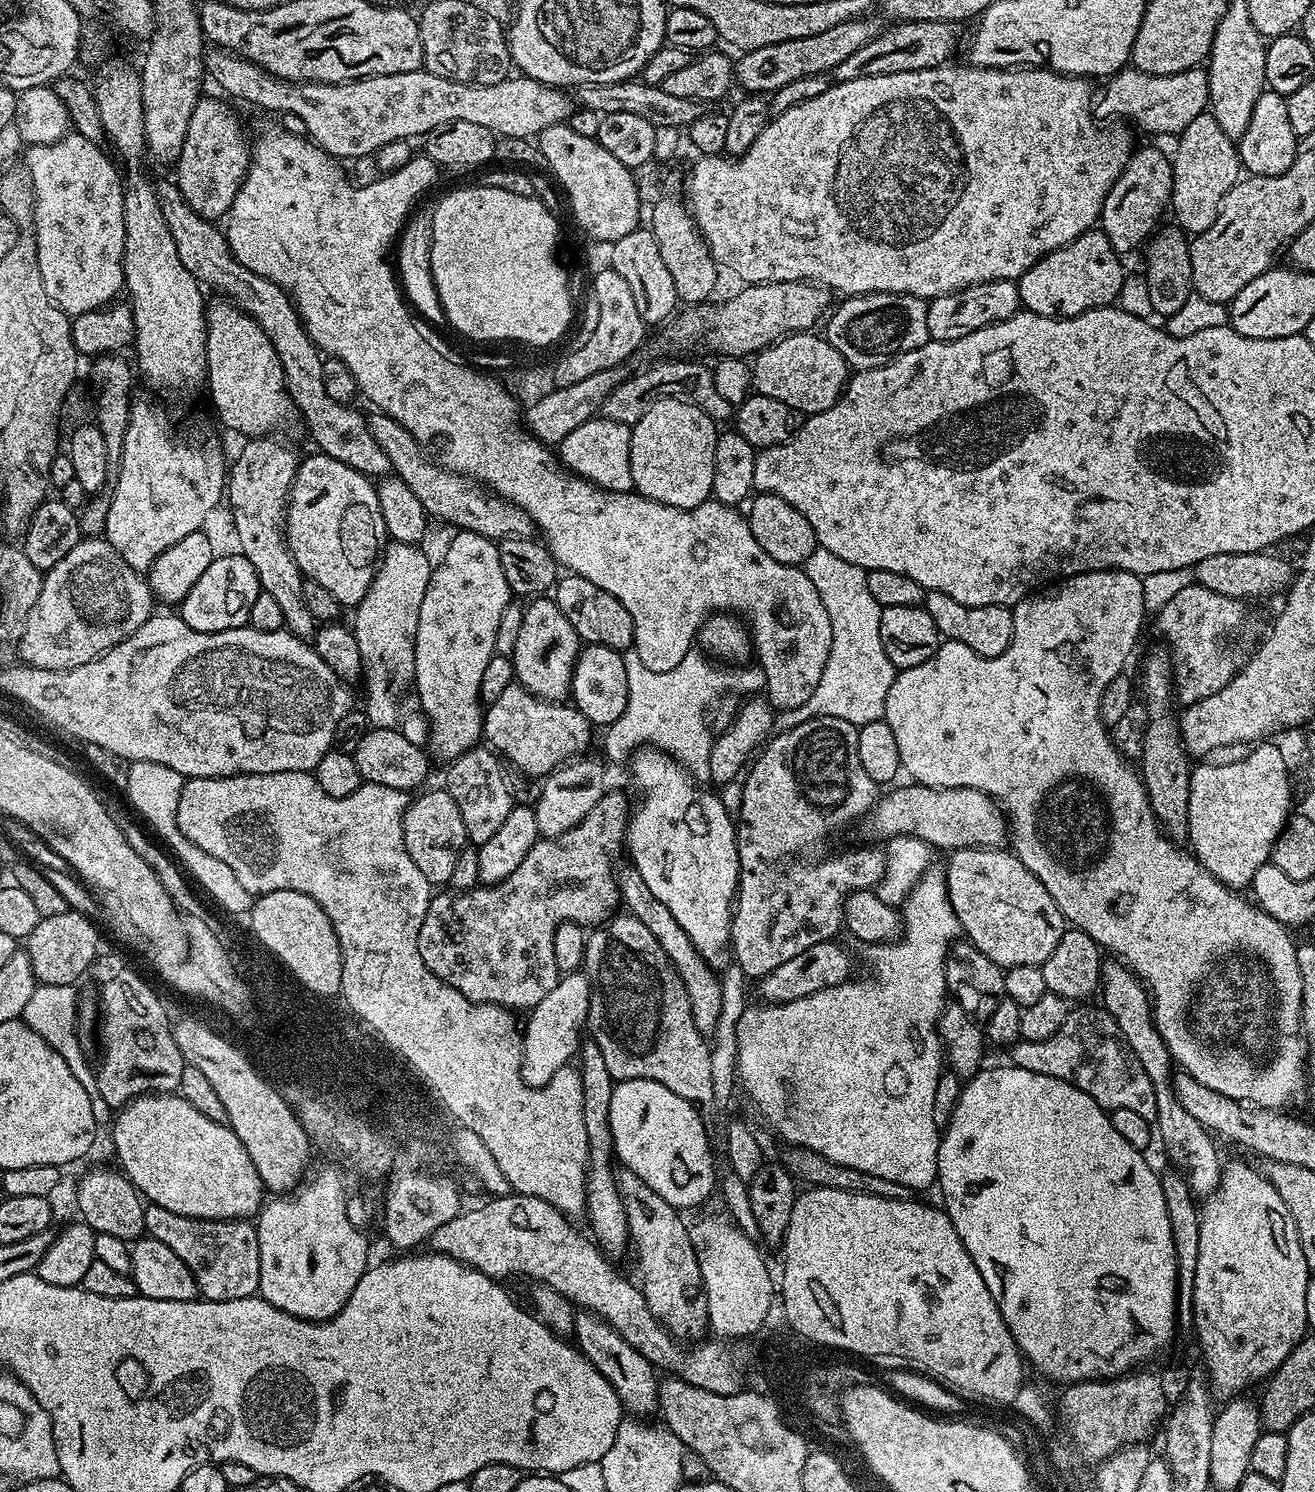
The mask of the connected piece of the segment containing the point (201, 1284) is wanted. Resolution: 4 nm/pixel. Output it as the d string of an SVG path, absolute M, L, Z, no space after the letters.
M148 1204L144 1209L147 1235L166 1242L194 1274L197 1293L205 1300L237 1300L257 1295L260 1291L260 1255L258 1234L251 1219L203 1220L174 1214L166 1206Z

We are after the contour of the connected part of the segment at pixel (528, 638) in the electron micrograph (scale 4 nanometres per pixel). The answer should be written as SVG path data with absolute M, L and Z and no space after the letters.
M529 599L522 614L522 626L518 626L518 642L514 642L510 657L515 683L543 700L567 701L572 691L572 671L581 647L580 635L570 622L566 622L566 614L558 610L555 599Z

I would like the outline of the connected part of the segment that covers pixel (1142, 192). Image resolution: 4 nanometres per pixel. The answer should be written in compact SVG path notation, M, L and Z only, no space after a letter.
M1156 152L1153 156L1133 154L1127 166L1114 182L1100 211L1099 227L1106 234L1114 251L1127 254L1147 241L1161 223L1160 215L1169 211L1172 203L1172 162L1167 155Z

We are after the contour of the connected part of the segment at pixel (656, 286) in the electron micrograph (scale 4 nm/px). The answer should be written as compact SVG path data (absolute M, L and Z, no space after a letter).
M651 227L635 228L626 238L611 241L612 260L611 268L630 285L630 294L634 294L634 302L638 305L638 314L642 314L645 325L660 326L677 311L678 290L674 290L674 277L658 250L658 242L654 242Z

